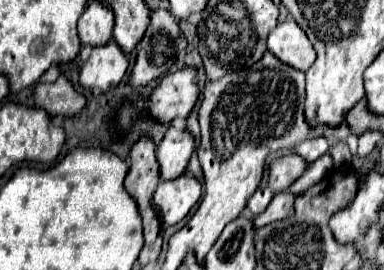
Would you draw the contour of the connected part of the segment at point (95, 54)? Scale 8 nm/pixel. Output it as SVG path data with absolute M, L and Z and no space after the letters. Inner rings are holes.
M111 40L105 46L93 48L89 60L81 66L79 72L79 84L87 90L101 90L107 92L115 88L127 70L127 56L117 48L117 44Z

